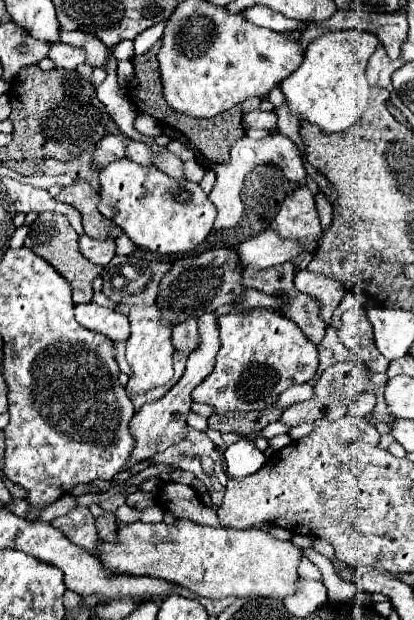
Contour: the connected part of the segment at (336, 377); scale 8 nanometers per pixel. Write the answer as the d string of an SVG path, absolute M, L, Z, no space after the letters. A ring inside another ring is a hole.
M339 328L327 329L321 345L327 349L331 349L334 354L340 354L341 352L341 354L344 354L344 360L346 360L338 361L331 366L331 368L335 368L333 374L325 374L325 372L321 374L321 378L313 386L313 398L305 400L305 402L299 402L299 404L293 404L291 408L285 408L285 412L281 414L281 422L289 424L291 428L297 426L297 424L315 422L315 420L321 420L321 418L325 418L325 420L337 420L337 418L341 418L347 412L349 404L356 401L357 397L365 390L366 377L364 373L361 373L361 368L359 368L359 364L366 366L365 362L363 362L361 354L357 354L357 352L353 352L353 350L345 347L338 338L337 330ZM338 364L340 365L339 367Z

